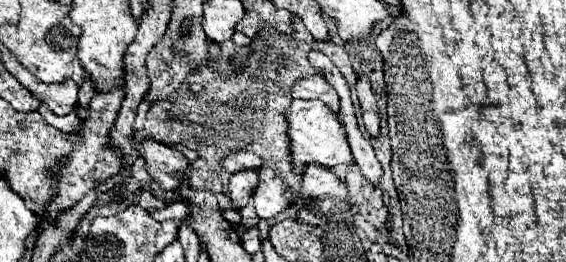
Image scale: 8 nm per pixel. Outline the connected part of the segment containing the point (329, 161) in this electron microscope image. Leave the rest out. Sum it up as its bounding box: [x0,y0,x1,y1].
[287,100,353,174]

